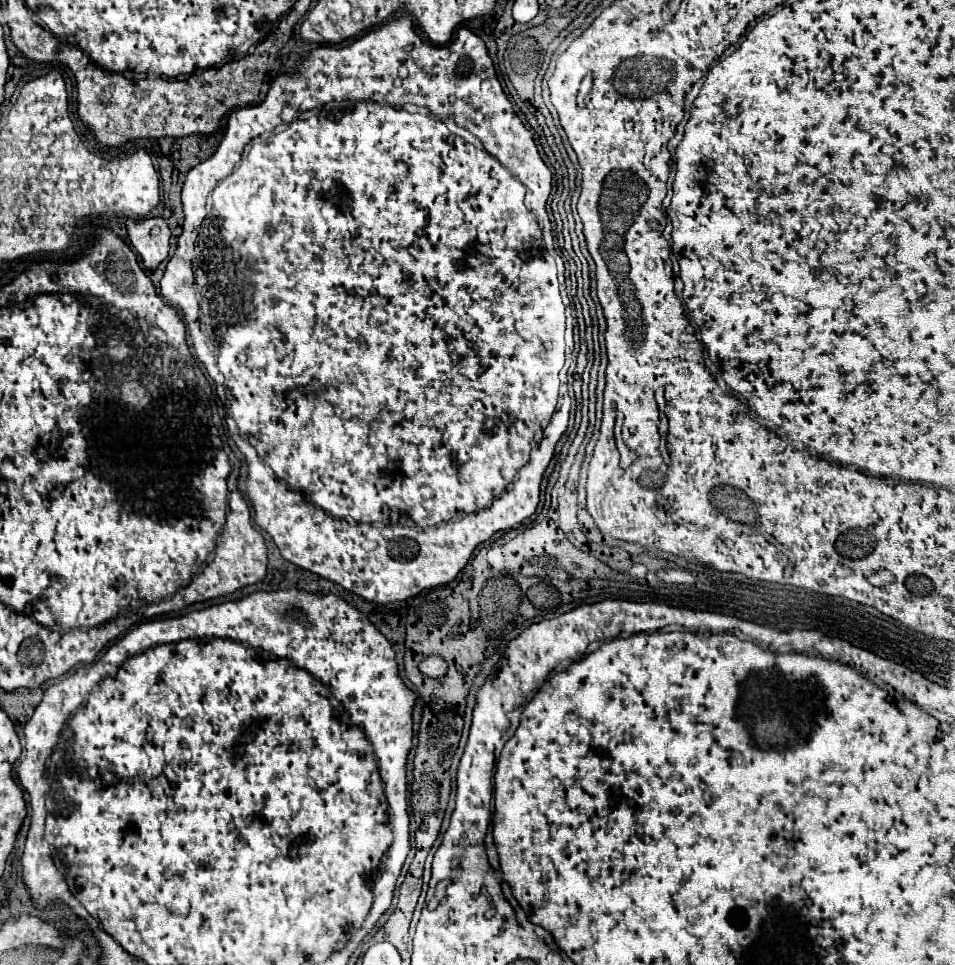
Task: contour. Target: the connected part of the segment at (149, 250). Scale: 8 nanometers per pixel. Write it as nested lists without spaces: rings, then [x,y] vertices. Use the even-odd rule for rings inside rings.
[[[162,216],[146,218],[146,220],[126,220],[128,238],[134,250],[140,254],[144,266],[154,270],[168,256],[168,240],[170,228]]]

